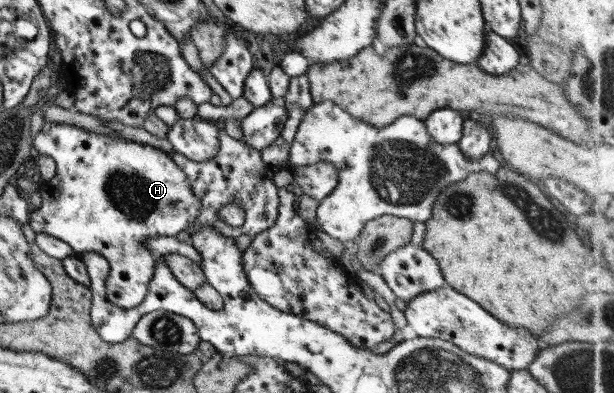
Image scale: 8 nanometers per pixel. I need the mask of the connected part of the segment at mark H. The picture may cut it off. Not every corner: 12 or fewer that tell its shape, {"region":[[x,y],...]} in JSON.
{"region":[[45,122],[55,175],[29,227],[95,252],[105,298],[132,310],[154,275],[146,237],[201,202],[160,149]]}

